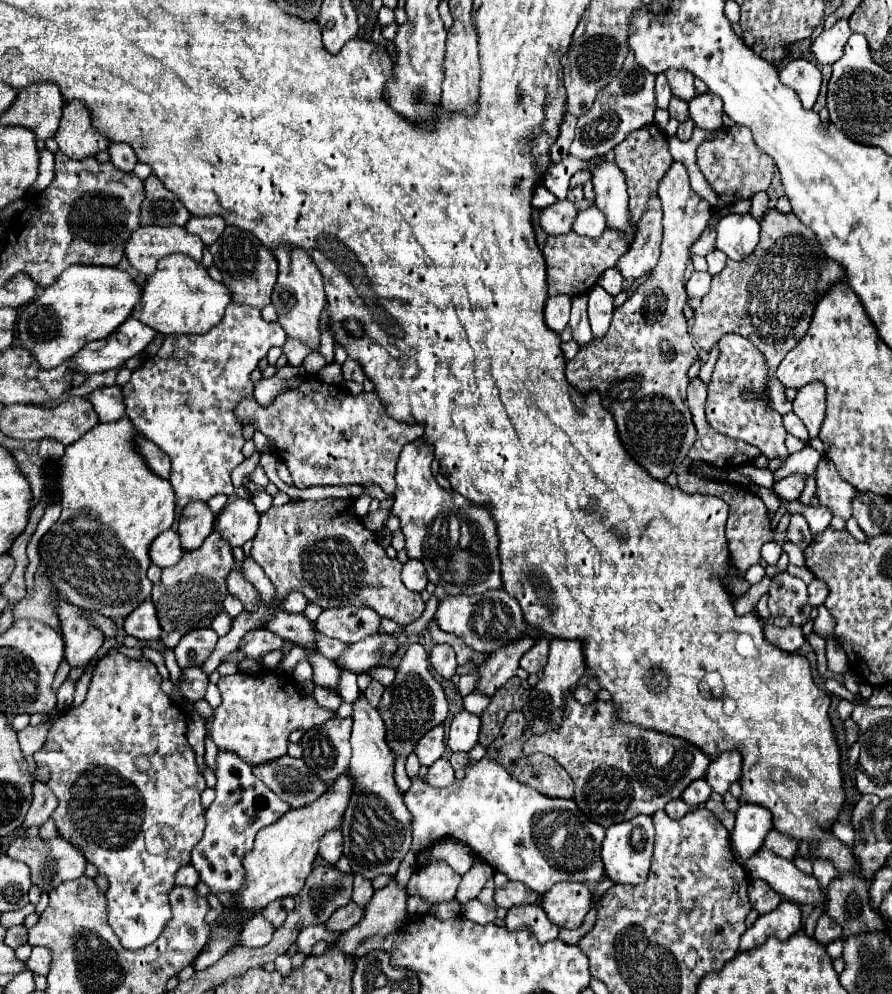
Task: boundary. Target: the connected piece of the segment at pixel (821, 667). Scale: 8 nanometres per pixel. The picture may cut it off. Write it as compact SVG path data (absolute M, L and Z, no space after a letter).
M812 632L808 636L808 642L816 652L817 656L817 671L820 676L824 675L827 671L827 658L826 658L826 642L823 638Z

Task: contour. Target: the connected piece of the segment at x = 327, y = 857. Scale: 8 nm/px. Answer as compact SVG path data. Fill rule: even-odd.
M331 830L325 834L325 838L321 840L321 846L319 846L319 854L329 864L335 864L343 856L343 834L341 834L341 830Z

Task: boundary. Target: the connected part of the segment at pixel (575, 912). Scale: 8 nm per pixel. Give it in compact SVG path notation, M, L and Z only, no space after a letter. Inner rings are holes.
M561 882L543 896L541 908L561 928L579 928L591 910L593 894L585 884Z

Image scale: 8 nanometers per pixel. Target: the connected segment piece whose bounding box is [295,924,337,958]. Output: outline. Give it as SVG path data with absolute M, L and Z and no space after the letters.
M307 926L299 932L297 936L297 952L303 952L305 958L311 956L311 950L313 946L319 942L319 940L327 940L327 942L335 942L337 940L337 934L331 934L325 930L325 926Z

